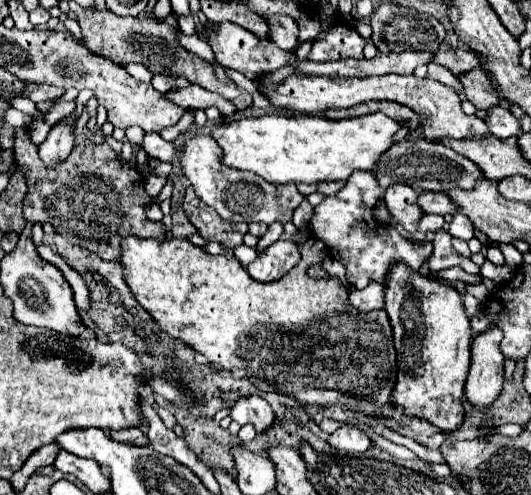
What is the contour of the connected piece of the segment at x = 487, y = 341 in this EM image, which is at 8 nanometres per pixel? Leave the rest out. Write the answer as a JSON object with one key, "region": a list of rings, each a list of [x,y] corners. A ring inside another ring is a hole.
{"region":[[[489,326],[485,332],[473,338],[471,368],[465,382],[467,402],[481,408],[489,406],[503,386],[503,354],[499,342],[503,332],[497,326]]]}

